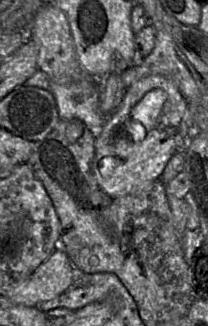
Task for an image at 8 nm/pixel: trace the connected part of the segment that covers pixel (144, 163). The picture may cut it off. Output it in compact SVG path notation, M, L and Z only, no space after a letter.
M161 75L143 77L126 89L120 106L96 136L93 175L111 197L146 190L160 179L173 155L185 148L190 135L190 108L176 84Z

